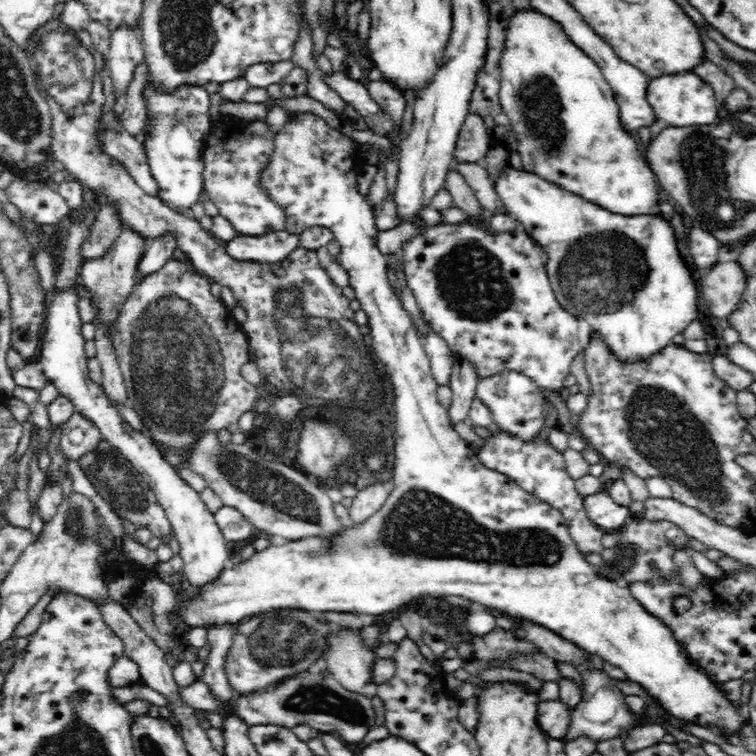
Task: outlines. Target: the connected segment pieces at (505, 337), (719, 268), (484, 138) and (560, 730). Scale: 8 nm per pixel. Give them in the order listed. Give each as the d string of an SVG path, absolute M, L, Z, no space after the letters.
M470 222L442 223L438 230L430 230L426 242L410 242L402 246L406 284L412 290L424 320L449 346L456 359L474 365L479 378L494 376L504 371L521 372L538 385L560 390L564 378L580 352L578 319L566 311L550 286L546 272L546 251L526 232L488 234Z
M738 261L718 262L700 277L702 298L709 312L727 318L736 310L746 290L746 272Z
M468 114L462 123L458 133L458 142L454 150L454 162L478 162L488 152L490 144L487 128L483 124L482 117L476 114Z
M560 700L541 702L538 706L538 725L551 737L562 739L570 728L570 710Z

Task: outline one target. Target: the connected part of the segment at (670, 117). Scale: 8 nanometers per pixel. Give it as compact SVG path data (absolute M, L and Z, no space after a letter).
M692 71L662 73L662 76L651 78L648 81L646 101L654 109L656 118L676 127L692 124L717 125L718 112L722 110L710 84L706 84Z

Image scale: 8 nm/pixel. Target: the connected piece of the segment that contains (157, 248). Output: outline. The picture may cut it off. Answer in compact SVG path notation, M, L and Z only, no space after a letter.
M169 234L148 240L148 248L143 250L143 255L140 257L137 266L137 275L140 280L147 277L148 274L156 272L170 261L176 248L174 237Z

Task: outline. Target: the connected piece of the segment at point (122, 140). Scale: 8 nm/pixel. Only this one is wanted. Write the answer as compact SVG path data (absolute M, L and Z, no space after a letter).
M106 113L103 118L101 140L104 153L116 162L120 162L135 183L148 195L157 196L157 184L154 183L147 162L144 142L126 131L118 115Z

